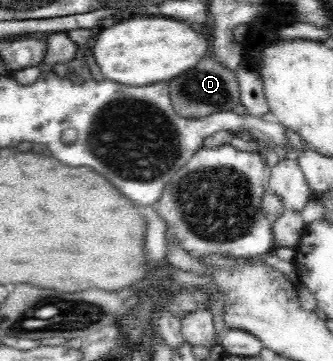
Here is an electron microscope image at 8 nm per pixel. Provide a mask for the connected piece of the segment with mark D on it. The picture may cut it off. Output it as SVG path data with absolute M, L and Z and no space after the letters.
M204 55L192 69L180 73L170 81L171 106L176 115L186 119L202 119L219 111L232 111L240 100L240 88L233 71L220 64L214 57Z

